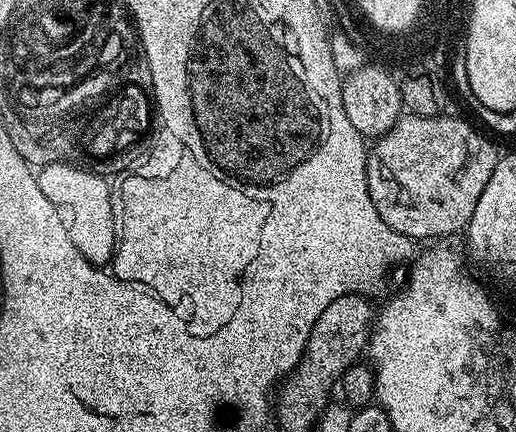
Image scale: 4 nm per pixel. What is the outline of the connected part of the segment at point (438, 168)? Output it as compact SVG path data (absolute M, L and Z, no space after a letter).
M404 120L379 137L368 154L368 189L381 225L415 242L431 236L463 233L474 214L474 206L478 206L478 198L482 198L482 190L486 190L486 182L490 182L490 174L494 174L498 159L495 146L484 136L487 135L483 131L454 120Z

